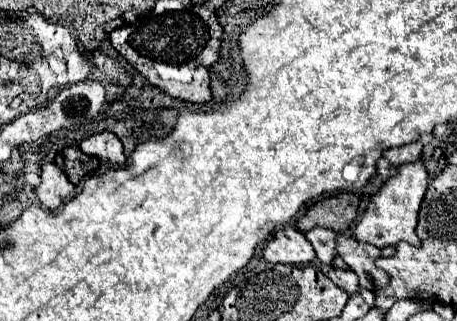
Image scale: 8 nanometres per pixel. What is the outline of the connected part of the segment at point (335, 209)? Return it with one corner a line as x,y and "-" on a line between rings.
345,191
311,205
307,213
297,219
297,229
305,233
313,227
325,227
343,233
349,229
349,223
355,219
357,209
359,209
359,197

